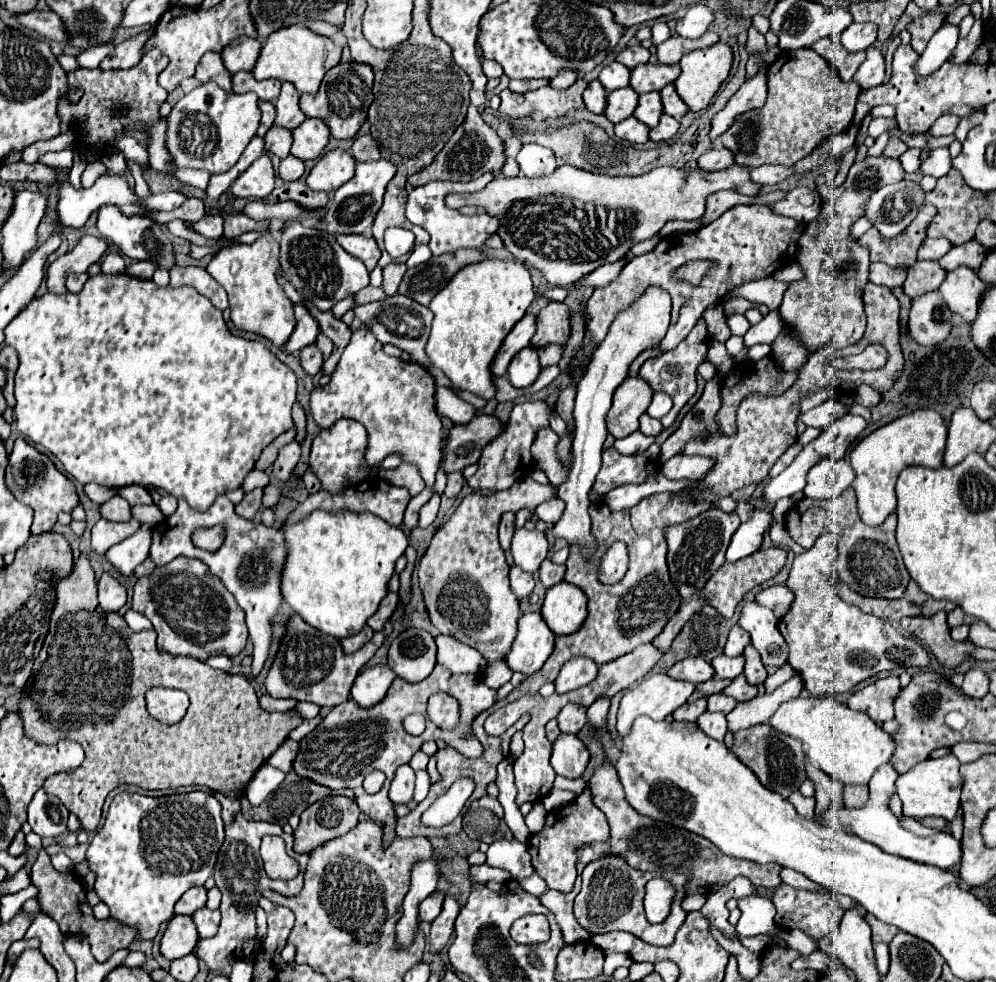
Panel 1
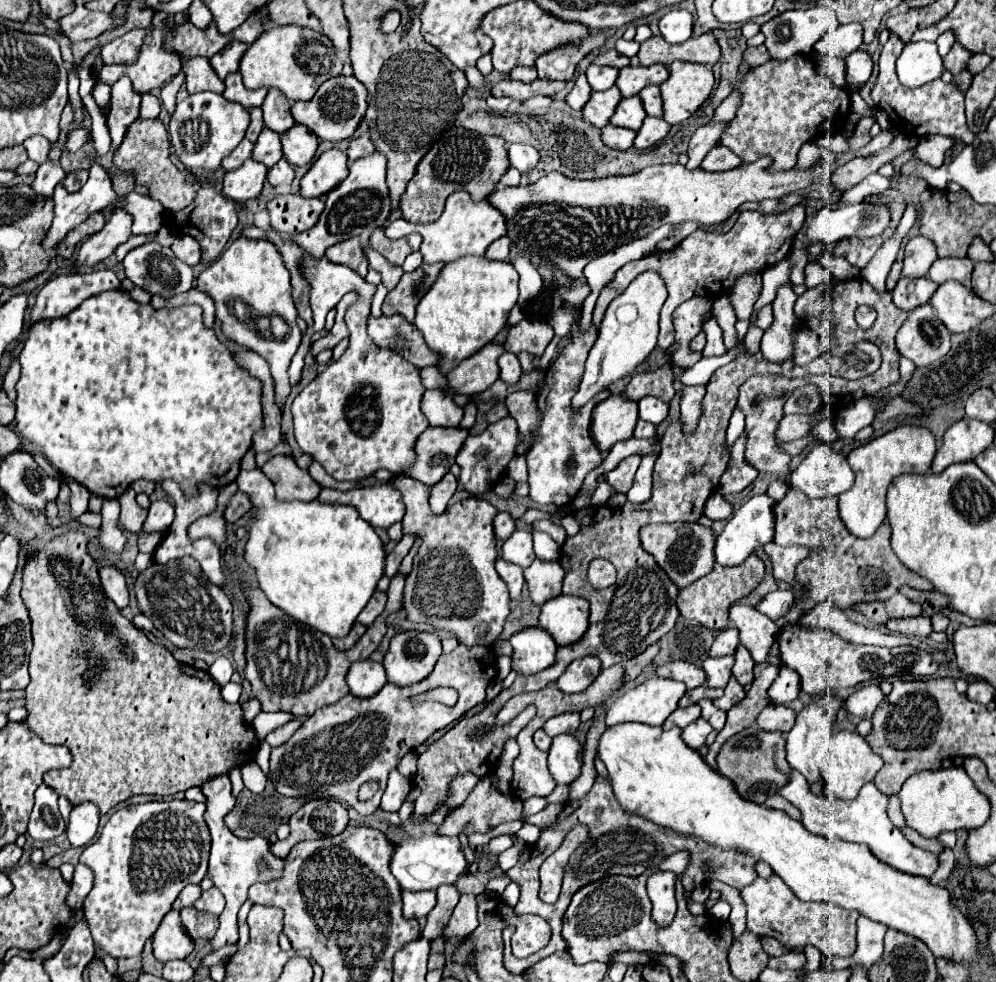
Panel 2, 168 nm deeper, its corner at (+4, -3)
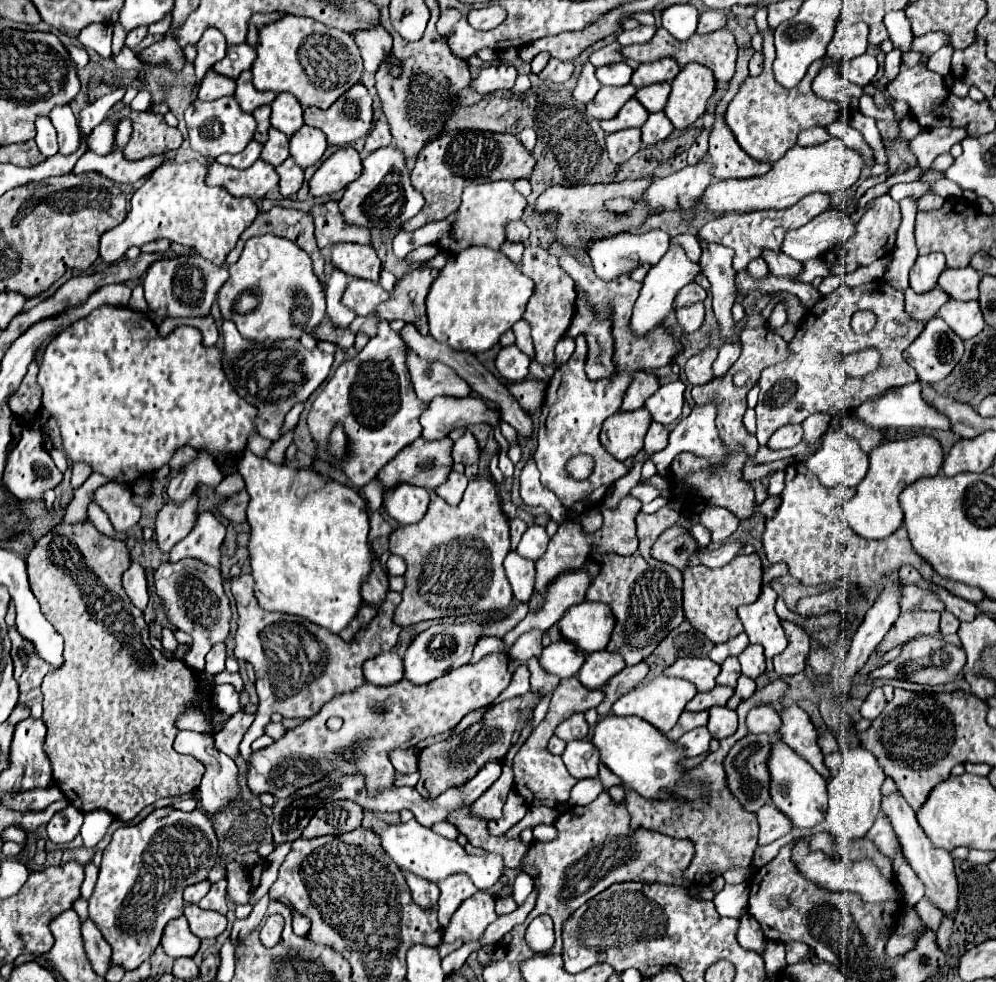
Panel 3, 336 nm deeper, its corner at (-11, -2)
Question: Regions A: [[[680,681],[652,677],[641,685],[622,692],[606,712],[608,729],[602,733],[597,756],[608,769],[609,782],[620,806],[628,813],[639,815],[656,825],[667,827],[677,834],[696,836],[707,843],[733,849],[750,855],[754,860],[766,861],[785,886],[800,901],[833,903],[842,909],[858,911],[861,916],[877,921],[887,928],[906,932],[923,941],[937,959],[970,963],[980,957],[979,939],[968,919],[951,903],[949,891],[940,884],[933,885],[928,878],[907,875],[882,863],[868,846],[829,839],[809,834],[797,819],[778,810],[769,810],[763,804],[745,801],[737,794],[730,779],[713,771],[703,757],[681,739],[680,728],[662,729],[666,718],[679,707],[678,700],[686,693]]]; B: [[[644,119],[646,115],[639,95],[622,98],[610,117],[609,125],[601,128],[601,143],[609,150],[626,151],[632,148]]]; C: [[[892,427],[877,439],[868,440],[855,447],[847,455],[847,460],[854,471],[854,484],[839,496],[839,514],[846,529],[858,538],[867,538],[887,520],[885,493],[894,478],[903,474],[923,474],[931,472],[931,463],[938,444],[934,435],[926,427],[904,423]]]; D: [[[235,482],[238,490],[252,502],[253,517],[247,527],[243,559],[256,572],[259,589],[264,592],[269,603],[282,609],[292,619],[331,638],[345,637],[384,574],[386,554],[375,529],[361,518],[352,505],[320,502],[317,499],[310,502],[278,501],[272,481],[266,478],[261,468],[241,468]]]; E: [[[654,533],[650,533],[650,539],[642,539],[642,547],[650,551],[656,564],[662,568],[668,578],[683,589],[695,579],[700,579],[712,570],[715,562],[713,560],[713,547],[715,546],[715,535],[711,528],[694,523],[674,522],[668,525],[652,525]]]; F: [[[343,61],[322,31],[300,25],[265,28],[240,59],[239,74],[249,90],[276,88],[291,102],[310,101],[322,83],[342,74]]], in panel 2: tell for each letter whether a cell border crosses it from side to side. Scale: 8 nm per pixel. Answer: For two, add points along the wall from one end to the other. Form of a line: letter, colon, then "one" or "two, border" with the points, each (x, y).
A: two, border (661, 726), (644, 722), (626, 721), (612, 724), (608, 727)
B: two, border (609, 124), (624, 126), (635, 132)
C: one
D: one
E: one
F: one

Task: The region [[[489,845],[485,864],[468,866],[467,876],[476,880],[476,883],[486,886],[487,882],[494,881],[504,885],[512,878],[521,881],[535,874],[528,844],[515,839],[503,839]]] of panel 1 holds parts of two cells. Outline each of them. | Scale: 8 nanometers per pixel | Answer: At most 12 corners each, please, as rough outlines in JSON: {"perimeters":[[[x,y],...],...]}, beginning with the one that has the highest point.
{"perimeters":[[[489,843],[485,863],[516,881],[535,874],[528,844]],[[469,865],[467,876],[486,886],[490,881],[504,885],[512,875],[504,869]]]}

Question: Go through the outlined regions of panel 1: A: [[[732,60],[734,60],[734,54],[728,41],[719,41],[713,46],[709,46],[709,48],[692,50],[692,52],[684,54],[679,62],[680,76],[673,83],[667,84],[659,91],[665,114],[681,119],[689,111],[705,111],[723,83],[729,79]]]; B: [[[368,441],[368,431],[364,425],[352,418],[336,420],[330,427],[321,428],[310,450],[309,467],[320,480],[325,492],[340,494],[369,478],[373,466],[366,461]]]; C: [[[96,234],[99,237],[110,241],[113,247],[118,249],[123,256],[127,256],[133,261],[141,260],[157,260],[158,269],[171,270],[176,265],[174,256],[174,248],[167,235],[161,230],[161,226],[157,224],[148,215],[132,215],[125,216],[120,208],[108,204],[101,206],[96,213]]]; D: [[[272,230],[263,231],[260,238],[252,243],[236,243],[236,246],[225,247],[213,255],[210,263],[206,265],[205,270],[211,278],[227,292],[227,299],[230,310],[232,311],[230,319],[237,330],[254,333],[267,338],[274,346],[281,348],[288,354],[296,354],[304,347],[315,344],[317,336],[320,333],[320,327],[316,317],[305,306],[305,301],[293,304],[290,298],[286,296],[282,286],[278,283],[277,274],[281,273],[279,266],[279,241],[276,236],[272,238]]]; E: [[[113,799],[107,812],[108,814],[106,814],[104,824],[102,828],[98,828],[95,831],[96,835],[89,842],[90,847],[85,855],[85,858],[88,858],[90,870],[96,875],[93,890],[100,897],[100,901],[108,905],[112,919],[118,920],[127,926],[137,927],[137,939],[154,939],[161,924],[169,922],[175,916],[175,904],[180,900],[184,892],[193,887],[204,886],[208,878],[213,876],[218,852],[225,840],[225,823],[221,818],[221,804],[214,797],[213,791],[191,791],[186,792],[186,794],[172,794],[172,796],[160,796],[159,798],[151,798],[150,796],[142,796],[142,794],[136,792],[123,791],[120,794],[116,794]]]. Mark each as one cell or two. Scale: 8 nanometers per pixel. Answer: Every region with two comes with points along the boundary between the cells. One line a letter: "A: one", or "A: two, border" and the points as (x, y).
A: two, border (673, 82), (675, 91), (689, 110)
B: one
C: one
D: two, border (293, 304), (292, 310), (295, 325), (281, 348)
E: one

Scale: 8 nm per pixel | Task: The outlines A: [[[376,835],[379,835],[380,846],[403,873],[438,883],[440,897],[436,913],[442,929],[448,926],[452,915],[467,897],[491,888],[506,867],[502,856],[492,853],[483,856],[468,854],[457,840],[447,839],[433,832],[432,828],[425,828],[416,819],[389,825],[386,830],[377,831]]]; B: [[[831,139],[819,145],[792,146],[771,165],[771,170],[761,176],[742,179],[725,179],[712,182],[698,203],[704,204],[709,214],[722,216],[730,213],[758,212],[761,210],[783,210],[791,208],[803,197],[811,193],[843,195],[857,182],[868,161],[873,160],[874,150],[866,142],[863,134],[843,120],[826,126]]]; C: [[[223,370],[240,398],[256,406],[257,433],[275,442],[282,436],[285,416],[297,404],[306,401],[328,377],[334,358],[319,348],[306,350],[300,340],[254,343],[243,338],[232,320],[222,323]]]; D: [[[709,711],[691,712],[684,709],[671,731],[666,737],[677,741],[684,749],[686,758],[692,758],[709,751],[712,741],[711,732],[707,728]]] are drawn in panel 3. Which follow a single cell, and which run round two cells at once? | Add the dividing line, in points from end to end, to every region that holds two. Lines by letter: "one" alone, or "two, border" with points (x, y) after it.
A: two, border (437, 882), (455, 873), (464, 873), (478, 890)
B: two, border (832, 137), (837, 136), (868, 160)
C: one
D: two, border (705, 726), (697, 726), (683, 733), (675, 740)

